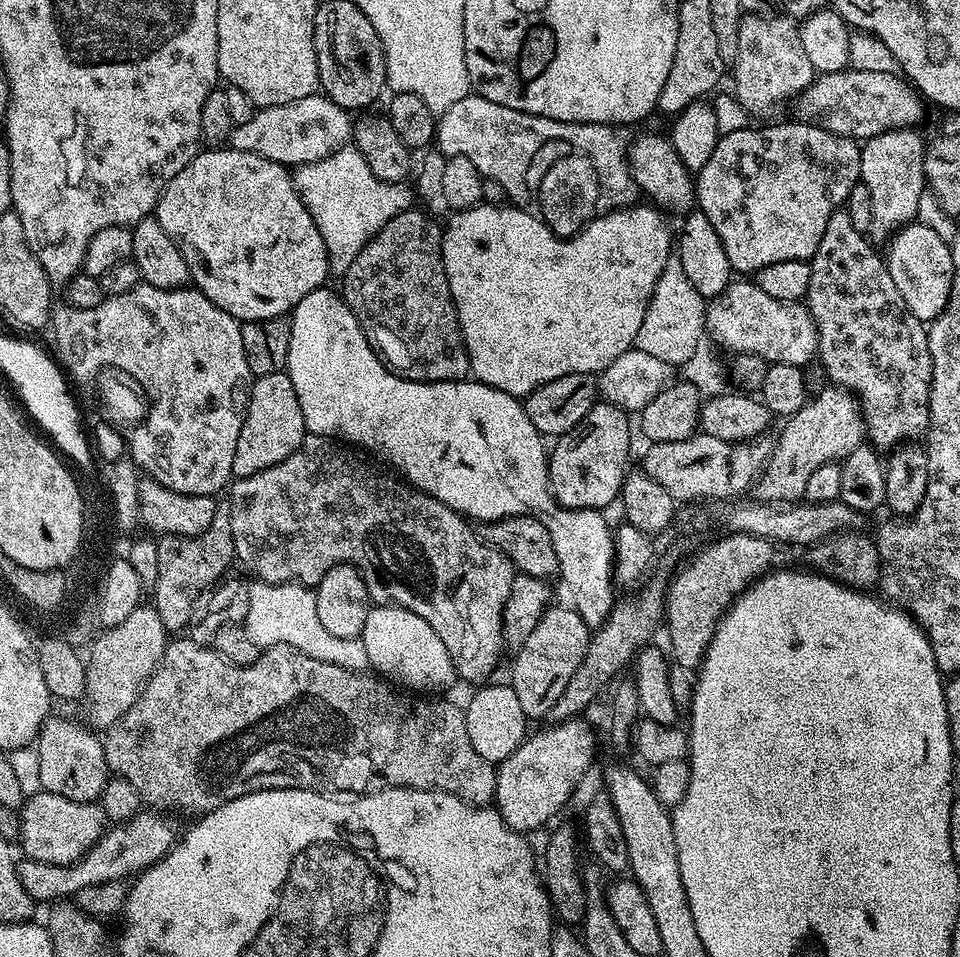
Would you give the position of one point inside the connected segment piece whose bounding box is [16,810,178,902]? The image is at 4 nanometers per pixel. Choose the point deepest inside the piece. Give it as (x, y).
(124, 850)

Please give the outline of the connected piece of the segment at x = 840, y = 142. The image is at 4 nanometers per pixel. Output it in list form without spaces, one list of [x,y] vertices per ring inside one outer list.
[[[795,123],[772,124],[769,128],[749,126],[732,134],[720,136],[711,157],[707,159],[706,164],[702,166],[700,171],[695,173],[698,208],[703,214],[706,214],[711,225],[714,226],[715,233],[722,240],[722,246],[725,247],[726,256],[729,258],[729,265],[732,267],[733,273],[748,272],[748,274],[754,274],[758,270],[762,270],[764,266],[770,266],[774,262],[786,262],[787,260],[811,261],[812,256],[818,250],[818,242],[822,242],[822,234],[826,234],[826,222],[830,222],[830,214],[837,211],[838,206],[847,201],[850,190],[854,190],[854,186],[860,183],[861,145],[857,141],[838,134],[830,134],[816,124]]]

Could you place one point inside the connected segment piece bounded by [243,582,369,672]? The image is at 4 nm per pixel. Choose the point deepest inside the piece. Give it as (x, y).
(287, 614)

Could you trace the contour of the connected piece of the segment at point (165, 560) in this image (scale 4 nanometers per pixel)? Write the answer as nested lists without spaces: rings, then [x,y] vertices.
[[[217,503],[214,522],[210,522],[210,526],[202,530],[202,534],[161,536],[156,540],[158,578],[154,585],[156,593],[153,594],[151,603],[169,634],[180,634],[187,629],[194,602],[203,592],[213,587],[225,575],[223,572],[236,560],[234,534],[230,526],[231,509],[231,503]]]

